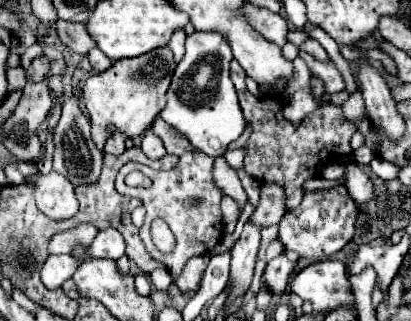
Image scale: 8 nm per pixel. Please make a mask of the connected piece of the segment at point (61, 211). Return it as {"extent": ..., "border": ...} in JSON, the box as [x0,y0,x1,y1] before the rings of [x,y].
{"extent":[24,171,79,221],"border":[[[56,171],[48,173],[48,175],[38,173],[34,179],[24,179],[24,183],[34,187],[34,197],[36,197],[38,209],[54,221],[70,219],[72,213],[79,210],[72,183]]]}

